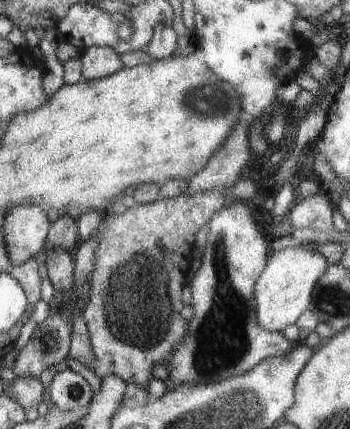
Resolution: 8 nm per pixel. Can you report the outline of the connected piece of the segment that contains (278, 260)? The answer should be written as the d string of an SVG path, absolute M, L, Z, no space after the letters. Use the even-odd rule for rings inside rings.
M293 244L270 251L265 268L253 286L253 312L263 330L281 333L283 328L294 324L299 314L308 309L313 284L329 265L323 255L311 249L310 244Z

